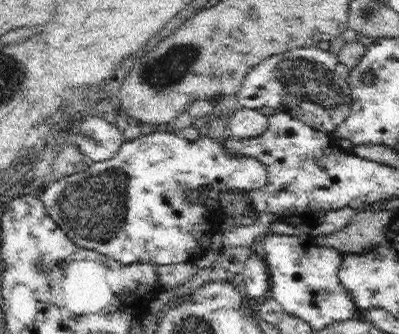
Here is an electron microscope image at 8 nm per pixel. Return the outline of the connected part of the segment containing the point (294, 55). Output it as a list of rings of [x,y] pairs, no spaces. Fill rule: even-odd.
[[[319,47],[291,49],[289,52],[267,57],[243,80],[237,95],[241,108],[273,108],[303,121],[313,129],[333,133],[350,115],[353,98],[347,79],[335,73],[338,55]]]

